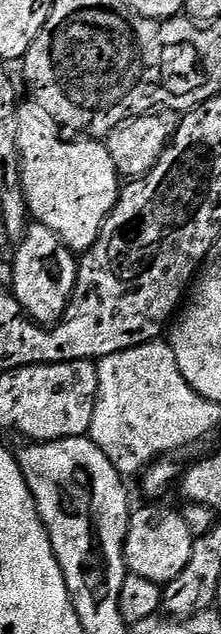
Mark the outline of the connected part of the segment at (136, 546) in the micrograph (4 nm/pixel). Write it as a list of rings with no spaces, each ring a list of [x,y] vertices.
[[[147,504],[134,511],[131,522],[127,525],[127,539],[123,542],[123,551],[128,571],[137,576],[145,576],[160,584],[175,579],[189,564],[189,556],[193,552],[196,535],[191,533],[189,524],[184,520],[178,509],[170,510],[163,504]]]

